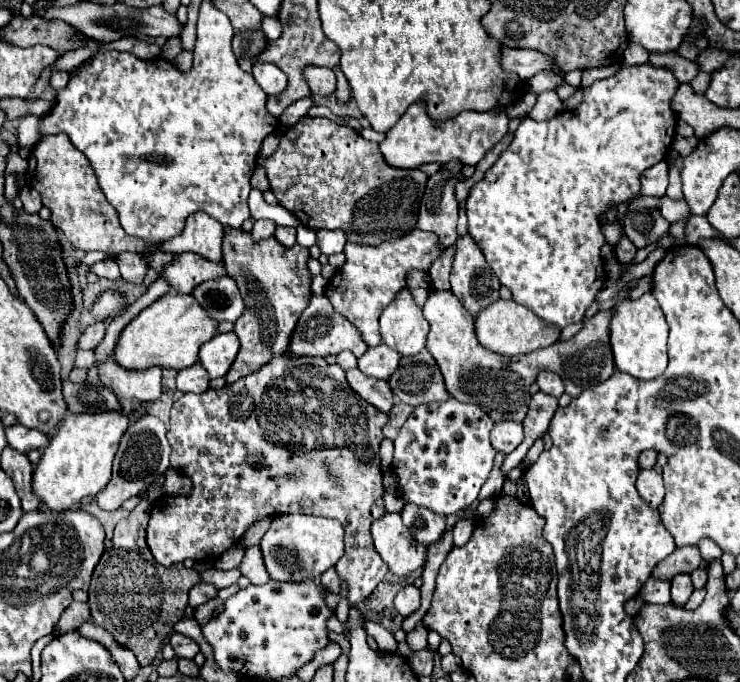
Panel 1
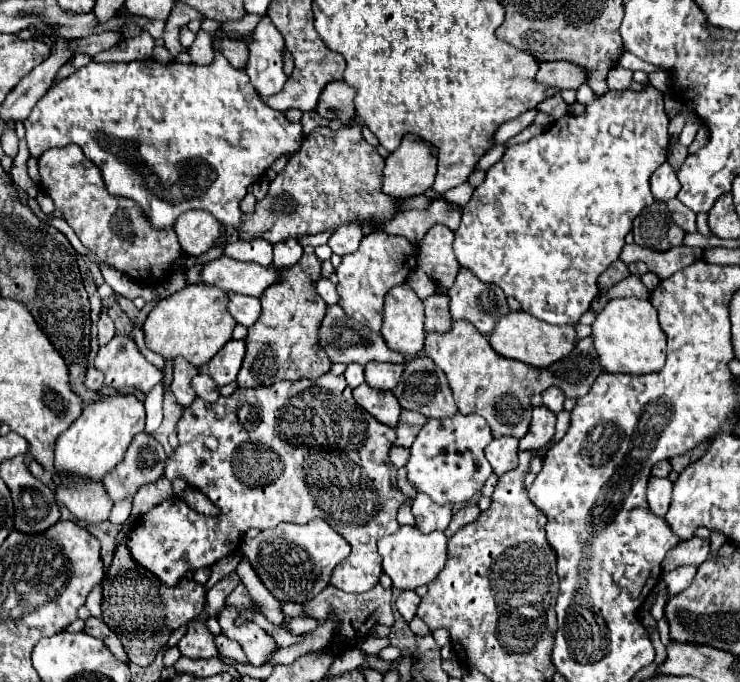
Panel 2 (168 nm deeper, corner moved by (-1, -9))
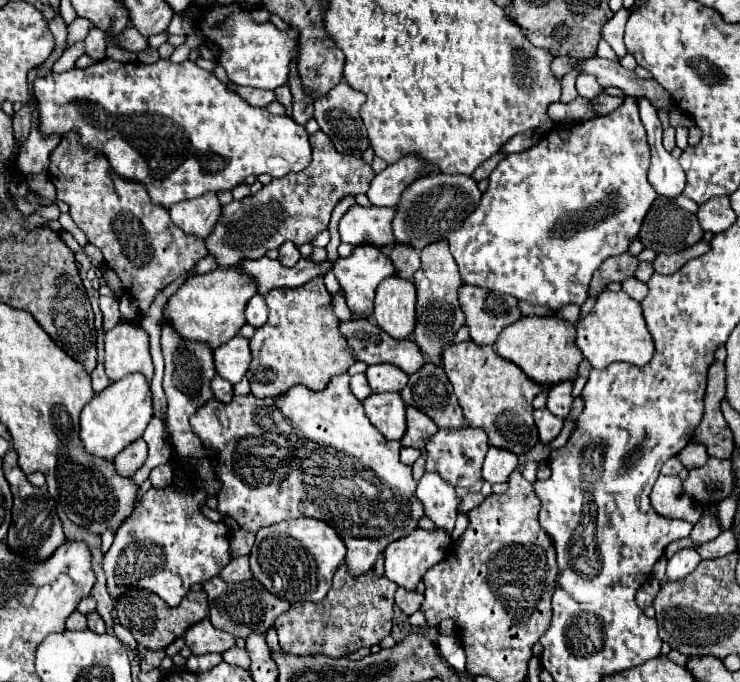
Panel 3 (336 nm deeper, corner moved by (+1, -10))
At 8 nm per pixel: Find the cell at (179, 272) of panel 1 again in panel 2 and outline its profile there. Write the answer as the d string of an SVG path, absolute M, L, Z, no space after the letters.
M218 257L206 263L200 271L204 285L214 285L224 291L260 297L260 293L278 279L276 267L262 267L258 263L242 263L232 257Z

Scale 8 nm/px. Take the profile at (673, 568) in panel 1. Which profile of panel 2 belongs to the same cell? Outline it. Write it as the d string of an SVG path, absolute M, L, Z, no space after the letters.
M694 537L690 541L682 541L666 553L666 559L662 561L662 571L670 573L670 571L684 567L684 565L700 567L708 559L708 551L710 551L710 545L706 539Z

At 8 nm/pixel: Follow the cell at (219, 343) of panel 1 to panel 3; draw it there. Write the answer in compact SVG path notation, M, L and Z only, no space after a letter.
M240 334L214 350L214 364L218 374L232 384L244 378L250 366L250 360L252 360L252 354L250 354L248 340Z

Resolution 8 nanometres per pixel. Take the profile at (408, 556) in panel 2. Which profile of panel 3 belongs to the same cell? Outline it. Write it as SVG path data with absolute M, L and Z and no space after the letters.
M416 528L412 534L398 538L386 546L386 576L396 582L398 586L404 586L406 590L416 590L422 576L436 564L446 558L446 550L452 544L452 538L444 530L422 530Z

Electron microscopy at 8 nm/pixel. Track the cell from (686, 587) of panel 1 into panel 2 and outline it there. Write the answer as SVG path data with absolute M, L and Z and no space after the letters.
M680 567L680 569L674 569L672 573L668 573L664 577L664 581L668 585L668 593L678 595L684 589L688 589L690 581L694 579L694 575L696 575L696 567Z

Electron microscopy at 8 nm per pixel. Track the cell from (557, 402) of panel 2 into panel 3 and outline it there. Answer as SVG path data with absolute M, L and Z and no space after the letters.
M562 382L562 384L554 386L554 388L550 388L546 408L558 418L566 418L570 414L572 402L574 402L574 398L572 398L572 382Z

